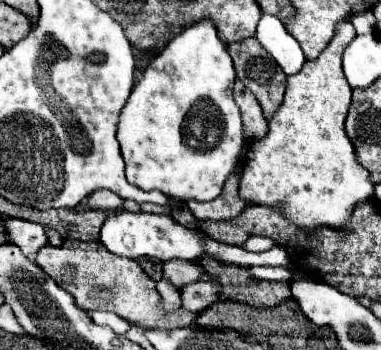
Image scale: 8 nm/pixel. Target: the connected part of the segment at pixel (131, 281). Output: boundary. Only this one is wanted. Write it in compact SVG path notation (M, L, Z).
M64 240L60 248L56 246L42 246L36 264L52 276L52 280L70 292L76 300L76 304L90 312L90 310L108 310L118 314L120 318L128 320L132 326L140 330L170 330L178 326L192 326L198 318L198 314L186 312L184 308L178 308L174 312L166 312L160 308L160 294L156 290L156 282L134 262L128 258L120 258L99 242L82 242L78 240Z

